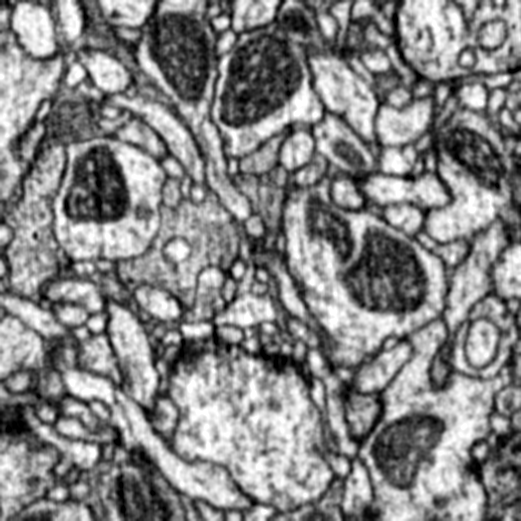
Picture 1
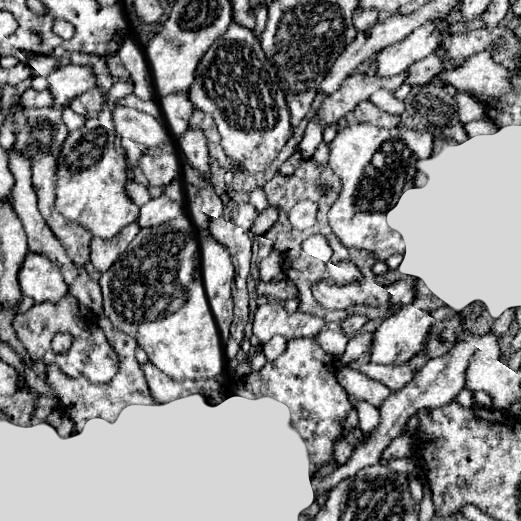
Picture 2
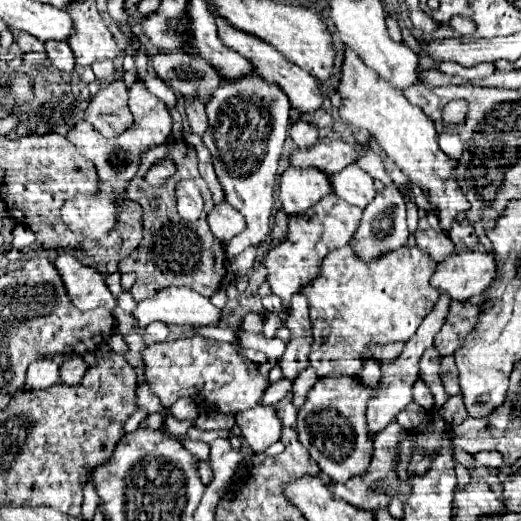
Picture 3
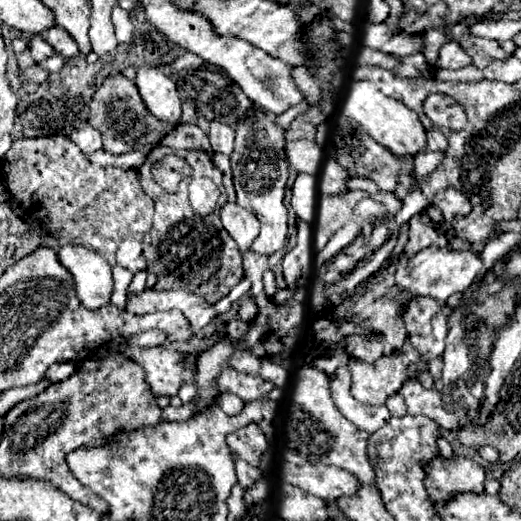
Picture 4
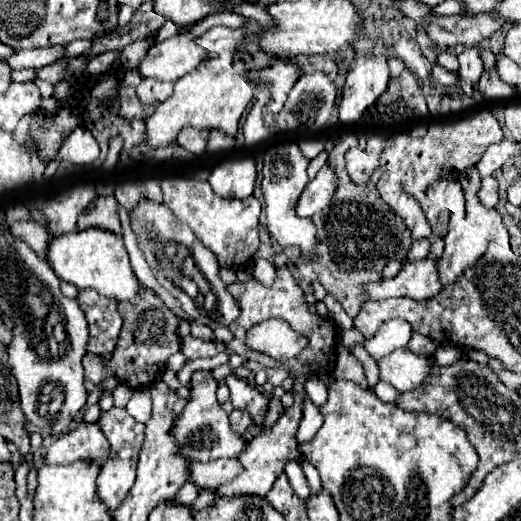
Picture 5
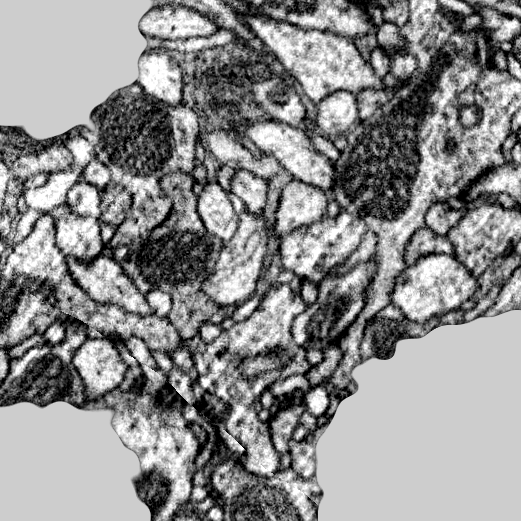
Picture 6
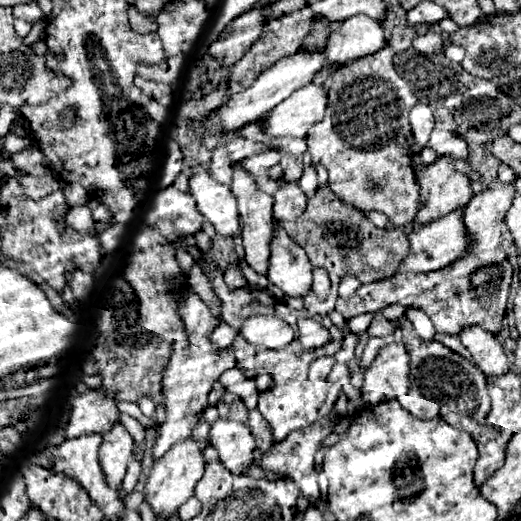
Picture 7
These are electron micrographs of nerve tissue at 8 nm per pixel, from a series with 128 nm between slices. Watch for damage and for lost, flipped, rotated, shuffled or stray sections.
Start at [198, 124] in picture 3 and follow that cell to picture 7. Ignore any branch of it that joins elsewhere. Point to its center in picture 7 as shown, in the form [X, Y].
[256, 208]

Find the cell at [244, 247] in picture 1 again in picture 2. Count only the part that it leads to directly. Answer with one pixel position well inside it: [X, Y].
[258, 199]

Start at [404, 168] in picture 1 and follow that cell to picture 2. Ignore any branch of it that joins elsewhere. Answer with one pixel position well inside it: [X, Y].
[160, 172]

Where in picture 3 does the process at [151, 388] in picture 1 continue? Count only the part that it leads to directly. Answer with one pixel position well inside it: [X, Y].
[87, 289]

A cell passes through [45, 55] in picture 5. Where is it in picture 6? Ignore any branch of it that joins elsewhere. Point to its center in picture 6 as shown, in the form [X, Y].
[448, 1]

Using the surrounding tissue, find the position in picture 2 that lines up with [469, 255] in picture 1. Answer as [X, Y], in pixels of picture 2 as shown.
[77, 259]

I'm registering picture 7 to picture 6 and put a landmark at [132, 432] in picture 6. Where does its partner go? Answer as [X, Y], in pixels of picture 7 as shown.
[382, 443]

